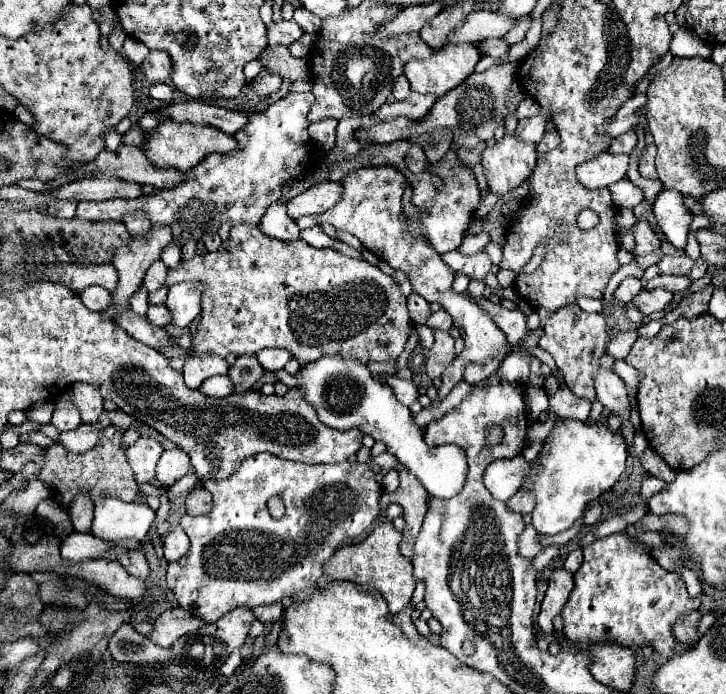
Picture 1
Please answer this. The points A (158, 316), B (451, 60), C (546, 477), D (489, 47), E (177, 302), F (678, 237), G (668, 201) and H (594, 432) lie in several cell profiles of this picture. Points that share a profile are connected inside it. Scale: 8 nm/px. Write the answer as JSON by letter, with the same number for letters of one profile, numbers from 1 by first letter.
{"A":1,"B":2,"C":3,"D":4,"E":5,"F":6,"G":6,"H":3}

